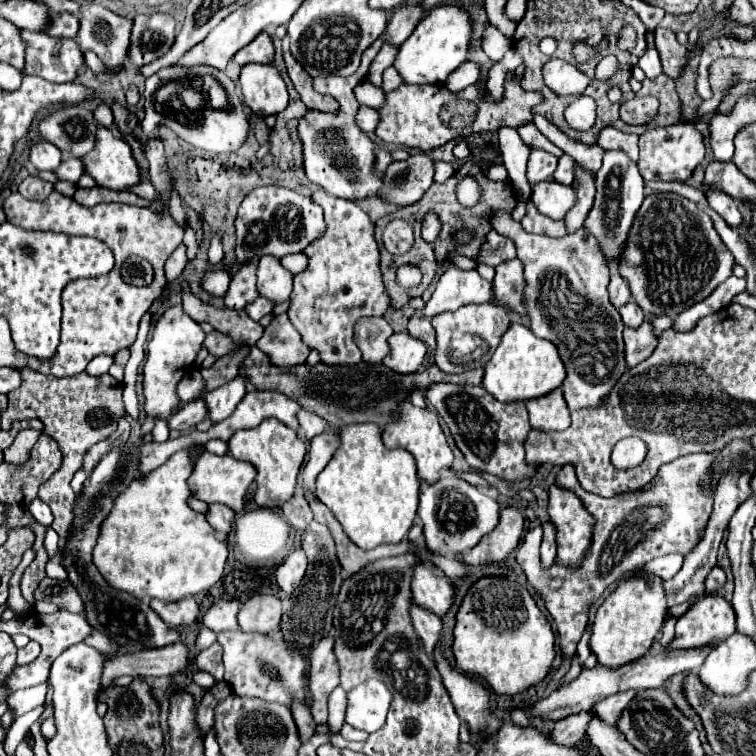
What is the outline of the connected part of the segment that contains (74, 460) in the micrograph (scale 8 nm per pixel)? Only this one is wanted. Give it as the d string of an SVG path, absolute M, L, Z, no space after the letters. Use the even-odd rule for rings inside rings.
M28 368L20 372L22 372L22 386L8 394L10 402L8 402L8 410L2 414L2 430L10 430L14 420L40 418L46 426L44 428L46 434L50 434L62 446L62 454L64 454L62 466L38 490L38 498L44 500L52 508L52 514L54 514L52 528L58 532L62 540L58 548L58 556L62 556L64 542L70 536L72 524L74 524L74 506L72 506L74 492L70 488L70 480L76 474L76 470L82 468L88 448L106 440L118 428L118 420L125 416L122 399L123 386L118 384L110 374L92 378L86 372L80 372L76 376L56 378L56 376L44 376L44 374L32 372ZM96 402L104 402L100 404L102 406L100 412L96 412Z

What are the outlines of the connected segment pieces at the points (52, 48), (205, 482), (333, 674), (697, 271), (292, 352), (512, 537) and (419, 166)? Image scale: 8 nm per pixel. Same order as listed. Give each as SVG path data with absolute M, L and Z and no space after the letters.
M22 32L22 36L28 40L24 74L40 76L40 78L46 78L50 82L59 84L74 82L78 78L80 68L84 66L84 54L80 52L74 40L50 36L46 32Z
M204 452L196 466L194 466L194 472L190 474L188 478L188 488L192 492L194 498L200 498L204 500L206 504L212 504L212 502L222 502L226 506L230 506L234 512L242 512L244 508L244 498L246 498L246 492L248 492L248 486L252 484L252 480L256 478L256 468L250 464L250 462L242 462L242 460L234 460L232 456L224 454L224 456L216 456L216 454L210 454L210 452Z
M326 636L310 654L310 668L308 668L308 690L312 694L310 712L318 726L326 724L326 716L328 716L326 702L330 692L340 682L338 660L332 652L332 646L334 646L332 636Z
M652 192L644 198L642 208L638 210L636 220L630 228L618 272L630 284L632 298L646 314L676 318L680 312L688 310L696 302L706 300L732 274L732 266L734 256L730 256L730 250L726 248L726 244L722 244L722 238L714 230L712 220L700 210L698 204L674 192Z
M288 314L274 316L274 320L264 328L264 334L256 346L270 356L272 364L280 368L302 364L310 354L310 348L302 342L298 330L290 324Z
M512 506L502 508L500 524L464 556L464 562L476 566L504 560L520 544L522 532L524 532L524 514Z
M412 154L404 162L390 162L384 172L382 188L378 198L396 206L410 206L420 200L420 196L430 188L434 176L432 158L426 154Z

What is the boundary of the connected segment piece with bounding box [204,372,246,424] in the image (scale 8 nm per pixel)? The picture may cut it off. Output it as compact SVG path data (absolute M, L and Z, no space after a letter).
M240 372L234 380L222 384L214 392L208 392L204 402L208 406L208 418L216 424L230 416L236 408L236 404L244 398L246 394L246 374Z

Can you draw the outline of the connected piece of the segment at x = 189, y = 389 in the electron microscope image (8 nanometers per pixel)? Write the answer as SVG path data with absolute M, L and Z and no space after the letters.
M192 370L190 376L184 376L180 382L178 382L178 398L180 400L194 400L194 396L198 396L198 392L202 390L202 376L198 370Z

